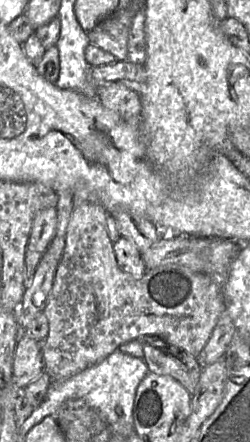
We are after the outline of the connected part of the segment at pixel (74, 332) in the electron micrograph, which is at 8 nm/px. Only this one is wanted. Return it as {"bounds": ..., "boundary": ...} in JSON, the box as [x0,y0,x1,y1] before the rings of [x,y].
{"bounds":[42,201,226,383],"boundary":[[[83,201],[76,202],[74,204],[65,236],[63,255],[57,268],[48,304],[43,311],[49,323],[49,332],[47,338],[44,340],[44,342],[42,342],[44,372],[50,376],[52,383],[64,381],[84,371],[85,369],[104,360],[106,357],[116,351],[122,344],[134,339],[140,339],[145,336],[159,337],[170,345],[180,348],[198,359],[206,343],[210,339],[218,320],[226,312],[226,303],[221,286],[206,273],[194,272],[184,266],[164,265],[147,271],[141,279],[136,280],[123,272],[116,260],[114,244],[108,236],[106,227],[107,218],[107,211],[98,202]]]}

